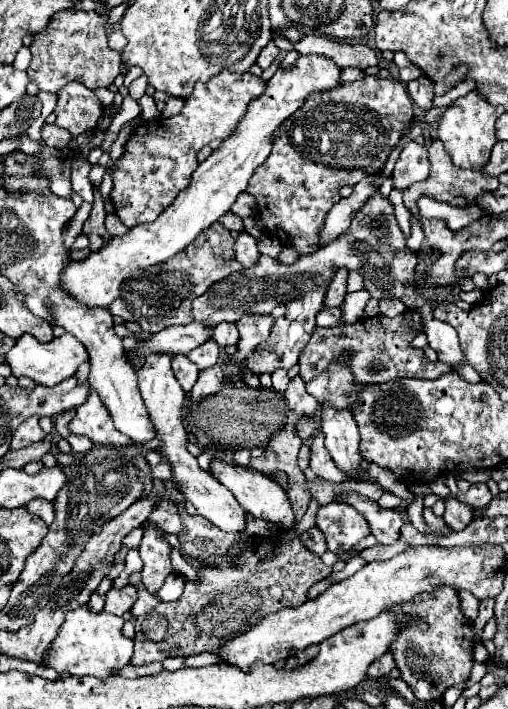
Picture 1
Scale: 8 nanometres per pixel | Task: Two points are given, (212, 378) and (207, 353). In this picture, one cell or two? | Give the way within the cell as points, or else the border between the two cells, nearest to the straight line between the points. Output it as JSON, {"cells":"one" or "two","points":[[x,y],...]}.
{"cells":"two","points":[[199,370],[205,370],[211,368],[212,366],[220,364]]}

